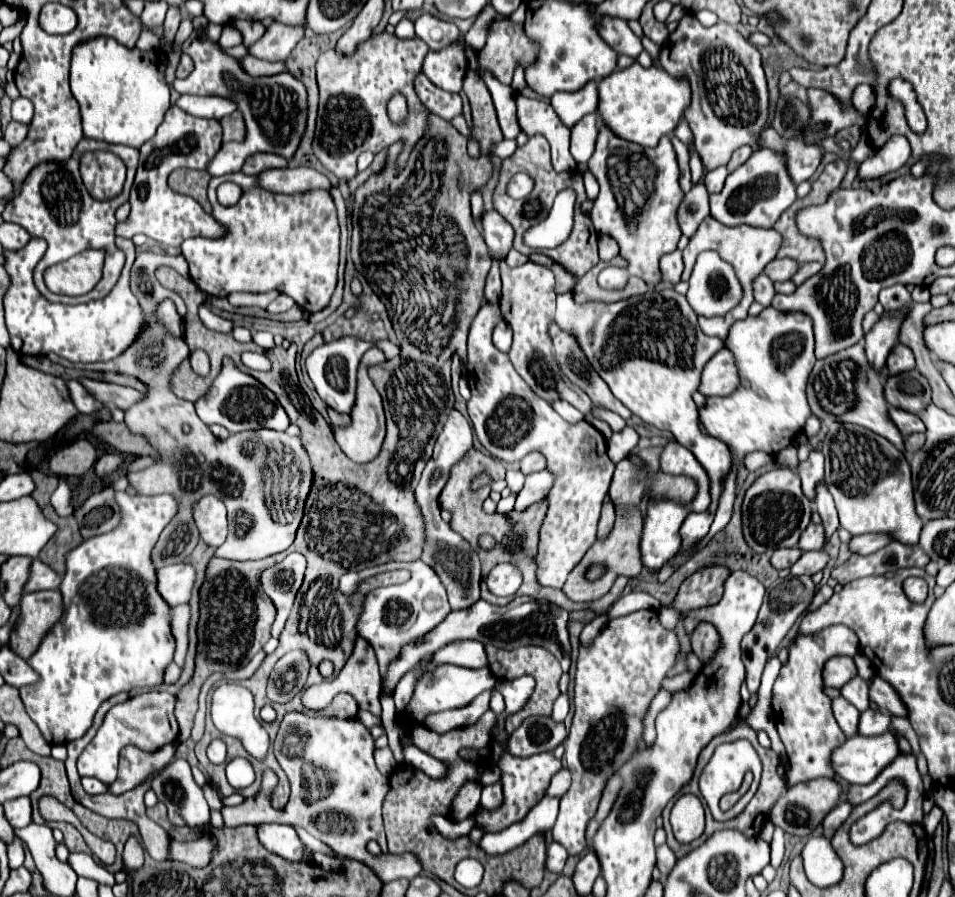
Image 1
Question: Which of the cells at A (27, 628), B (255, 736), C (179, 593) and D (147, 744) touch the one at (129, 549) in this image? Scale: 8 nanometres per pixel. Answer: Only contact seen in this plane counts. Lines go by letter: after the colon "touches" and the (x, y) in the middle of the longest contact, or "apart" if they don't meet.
A: touches (54, 625)
B: apart
C: touches (159, 590)
D: touches (147, 689)

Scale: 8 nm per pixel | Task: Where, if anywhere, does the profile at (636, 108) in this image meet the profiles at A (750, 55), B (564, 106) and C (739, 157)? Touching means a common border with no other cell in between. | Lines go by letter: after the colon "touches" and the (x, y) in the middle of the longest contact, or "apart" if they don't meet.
A: touches (680, 76)
B: touches (598, 97)
C: apart

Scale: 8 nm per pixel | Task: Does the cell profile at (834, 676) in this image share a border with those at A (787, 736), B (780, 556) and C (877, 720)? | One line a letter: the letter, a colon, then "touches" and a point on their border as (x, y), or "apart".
A: touches (829, 660)
B: apart
C: apart

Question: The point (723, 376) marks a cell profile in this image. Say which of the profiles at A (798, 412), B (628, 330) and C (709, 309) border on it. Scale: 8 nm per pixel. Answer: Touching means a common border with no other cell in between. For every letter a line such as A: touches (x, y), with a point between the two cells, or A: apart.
A: touches (738, 372)
B: touches (705, 365)
C: apart

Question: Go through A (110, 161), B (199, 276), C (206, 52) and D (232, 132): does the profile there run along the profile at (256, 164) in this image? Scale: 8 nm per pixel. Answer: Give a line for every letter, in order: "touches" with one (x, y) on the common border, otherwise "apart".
A: apart
B: touches (248, 174)
C: touches (264, 152)
D: apart

